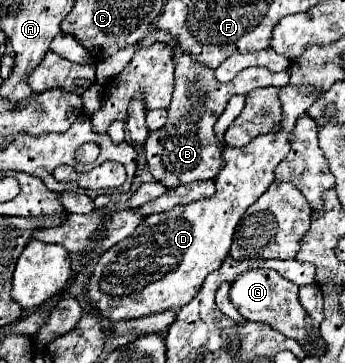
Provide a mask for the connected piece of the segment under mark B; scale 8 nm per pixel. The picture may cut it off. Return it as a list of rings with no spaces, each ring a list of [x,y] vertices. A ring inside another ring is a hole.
[[[151,30],[143,42],[129,46],[125,50],[119,50],[115,56],[109,56],[103,62],[97,62],[95,64],[97,82],[107,84],[109,80],[113,80],[127,66],[127,62],[133,58],[135,50],[149,46],[151,42],[169,44],[175,52],[177,66],[175,66],[175,92],[173,92],[173,100],[169,106],[167,124],[159,132],[155,132],[157,140],[145,140],[145,144],[143,144],[149,170],[151,170],[153,178],[167,188],[177,188],[177,186],[197,182],[197,180],[213,180],[219,174],[219,170],[223,168],[221,152],[225,148],[225,146],[219,146],[219,140],[215,140],[215,122],[217,122],[219,114],[223,114],[229,98],[235,94],[249,94],[251,90],[261,88],[261,86],[279,86],[279,88],[287,86],[289,78],[291,78],[291,70],[269,72],[267,68],[247,68],[247,70],[239,72],[239,76],[235,76],[235,80],[223,84],[215,78],[211,68],[193,60],[193,56],[183,54],[167,32]]]

